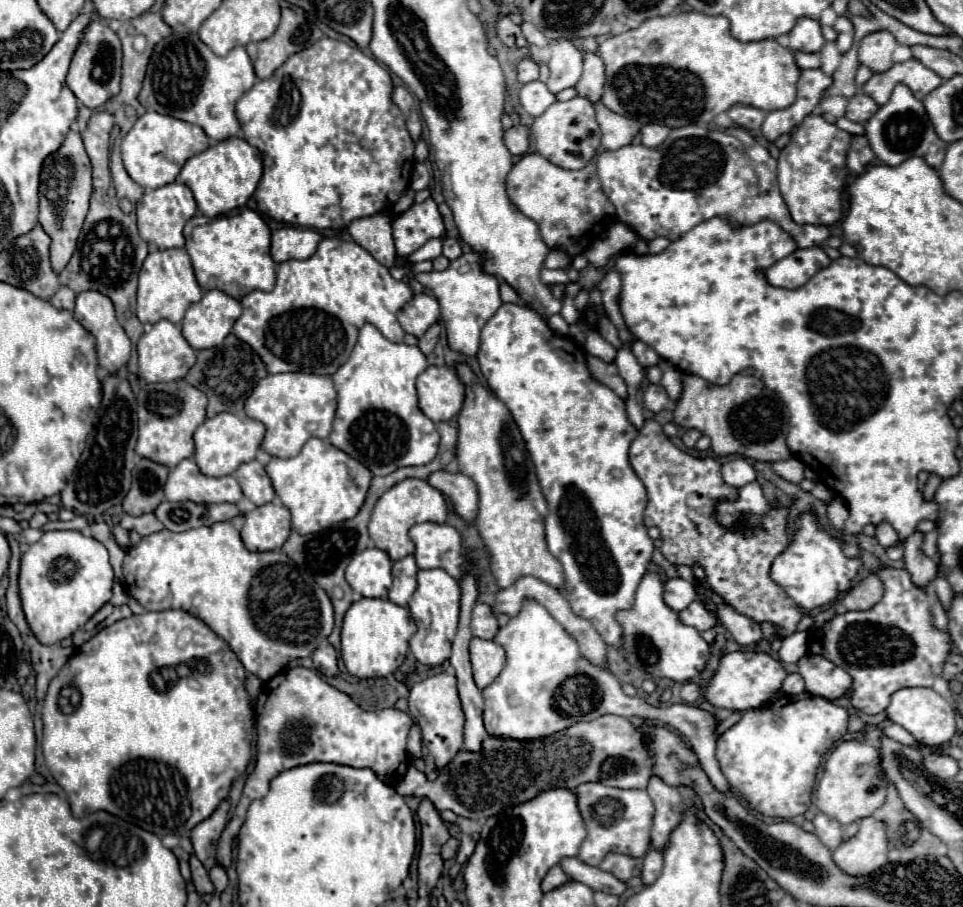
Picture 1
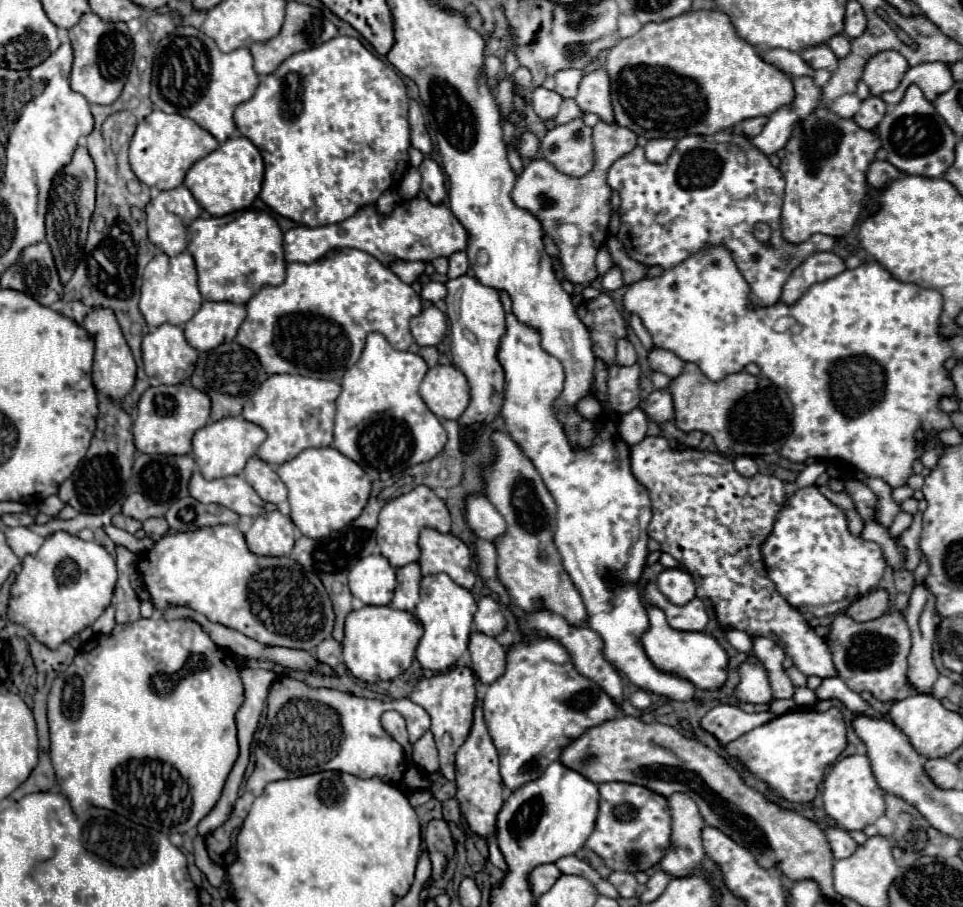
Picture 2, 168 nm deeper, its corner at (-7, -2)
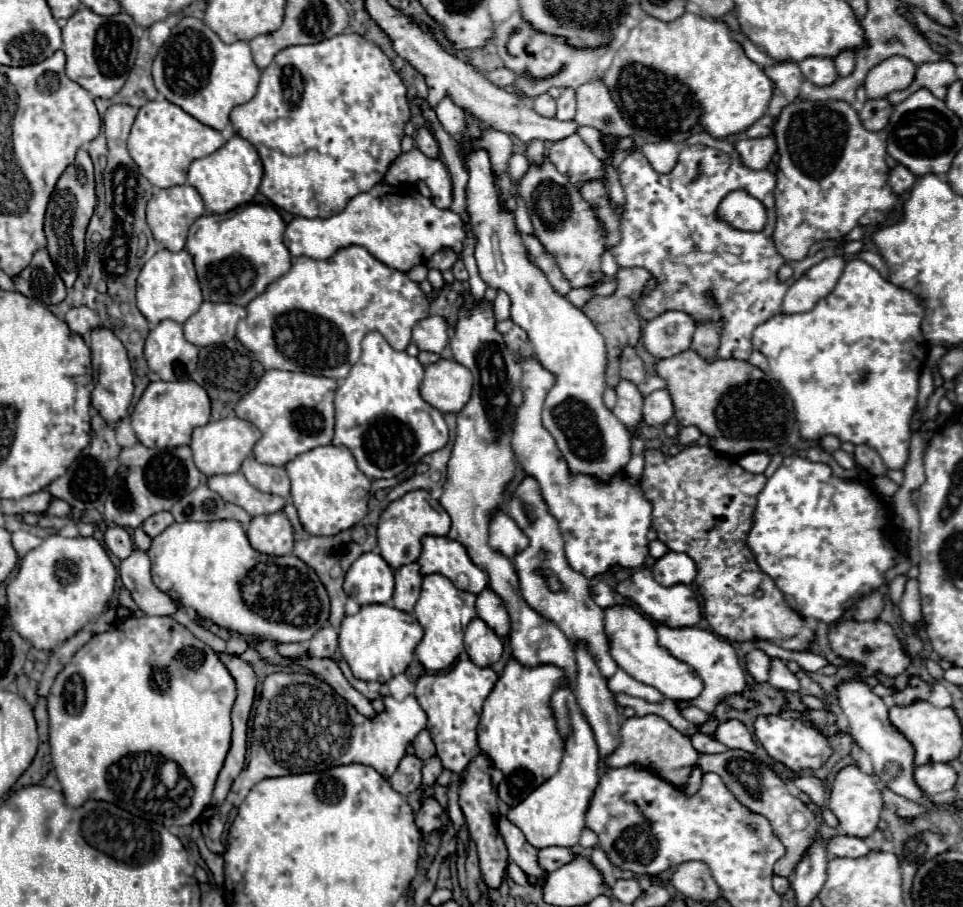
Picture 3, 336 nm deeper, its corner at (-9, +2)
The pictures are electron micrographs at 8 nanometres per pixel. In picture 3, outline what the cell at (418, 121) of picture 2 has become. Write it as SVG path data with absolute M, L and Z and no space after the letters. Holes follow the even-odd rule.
M420 128L420 130L418 130L418 134L416 134L416 144L418 144L418 148L420 148L426 156L438 158L438 142L436 142L436 138L432 136L432 132L430 132L428 128Z

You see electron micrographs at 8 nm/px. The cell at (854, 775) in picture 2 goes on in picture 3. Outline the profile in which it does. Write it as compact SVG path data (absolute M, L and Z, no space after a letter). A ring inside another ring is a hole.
M848 764L848 766L844 766L836 774L836 778L832 782L828 808L840 820L840 830L844 834L866 838L866 836L870 836L876 830L878 820L880 820L880 812L882 812L882 792L880 792L880 786L876 784L872 774L864 774L856 764Z

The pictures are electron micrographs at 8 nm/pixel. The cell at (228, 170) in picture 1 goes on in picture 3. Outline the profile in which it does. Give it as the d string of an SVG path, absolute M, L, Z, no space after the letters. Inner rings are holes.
M240 136L230 138L214 154L194 160L188 170L188 184L198 190L206 210L212 214L224 214L242 204L248 204L258 192L260 180L262 180L262 160L256 148Z

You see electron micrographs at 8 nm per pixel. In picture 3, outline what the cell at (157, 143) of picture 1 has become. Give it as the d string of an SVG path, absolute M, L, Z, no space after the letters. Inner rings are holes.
M152 100L146 102L136 116L132 132L128 136L128 152L132 160L138 164L138 170L146 180L158 188L170 188L174 184L184 184L188 166L192 160L204 158L218 150L226 140L222 134L190 114L186 114L180 106L168 100Z

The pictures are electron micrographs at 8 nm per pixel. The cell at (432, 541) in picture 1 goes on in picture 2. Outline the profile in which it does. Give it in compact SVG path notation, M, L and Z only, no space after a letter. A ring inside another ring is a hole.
M424 528L420 532L420 568L422 574L436 574L444 572L448 574L458 586L472 590L476 582L476 574L470 568L472 566L472 554L468 546L456 538L454 534L440 534L432 528Z

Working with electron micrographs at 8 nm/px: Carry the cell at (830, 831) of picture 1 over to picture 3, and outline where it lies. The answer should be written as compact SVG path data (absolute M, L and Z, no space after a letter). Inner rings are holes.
M838 834L830 842L826 842L826 852L830 856L850 856L850 858L858 858L858 856L868 854L870 848L868 848L868 844L862 838L848 836L848 834Z

